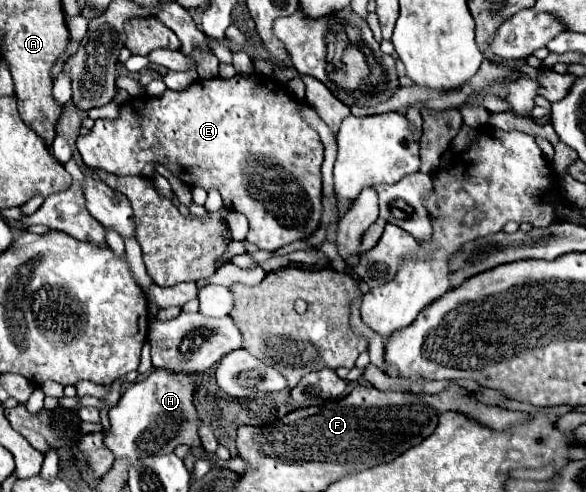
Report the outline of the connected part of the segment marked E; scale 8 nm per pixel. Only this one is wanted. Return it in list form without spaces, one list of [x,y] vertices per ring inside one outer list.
[[[239,74],[233,76],[231,80],[223,80],[223,78],[211,78],[211,80],[199,80],[193,82],[193,86],[189,86],[189,90],[165,90],[163,96],[159,98],[131,98],[131,102],[121,106],[121,116],[117,120],[95,120],[95,126],[91,128],[91,132],[87,136],[79,136],[77,140],[77,150],[83,156],[83,162],[95,170],[105,170],[117,176],[151,176],[153,174],[153,162],[159,164],[167,164],[167,168],[179,178],[183,180],[187,186],[201,186],[205,190],[219,190],[223,196],[223,202],[227,208],[233,208],[241,214],[247,216],[249,220],[249,236],[247,240],[257,244],[261,250],[279,250],[295,240],[305,240],[309,238],[321,224],[321,216],[323,216],[323,204],[321,204],[321,164],[323,164],[323,144],[319,140],[319,134],[301,118],[299,114],[299,104],[293,100],[293,96],[285,94],[281,86],[275,84],[273,78],[267,78],[263,74],[255,74],[253,78],[241,78]]]

